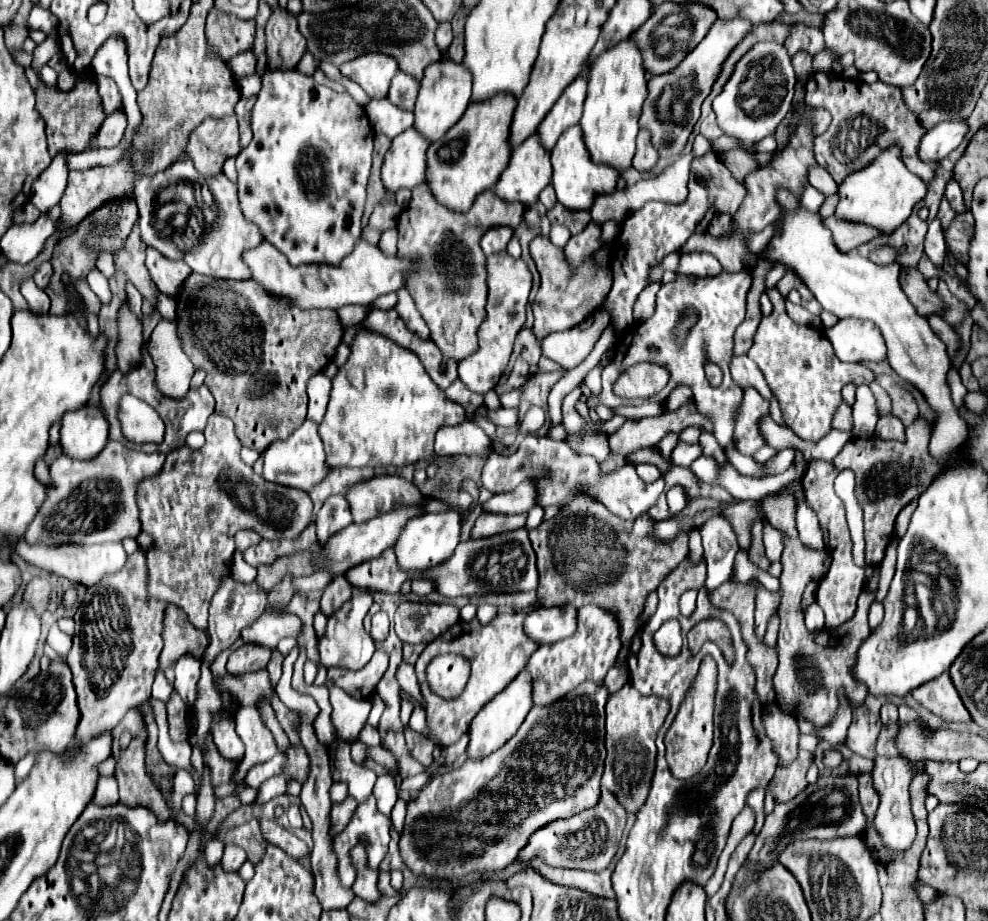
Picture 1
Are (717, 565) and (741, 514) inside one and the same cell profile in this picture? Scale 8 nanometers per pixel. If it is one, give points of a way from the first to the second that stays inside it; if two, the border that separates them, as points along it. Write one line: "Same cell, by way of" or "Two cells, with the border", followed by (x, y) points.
Two cells, with the border (721, 514), (723, 518), (726, 518), (731, 523), (734, 533), (737, 535), (739, 550)

